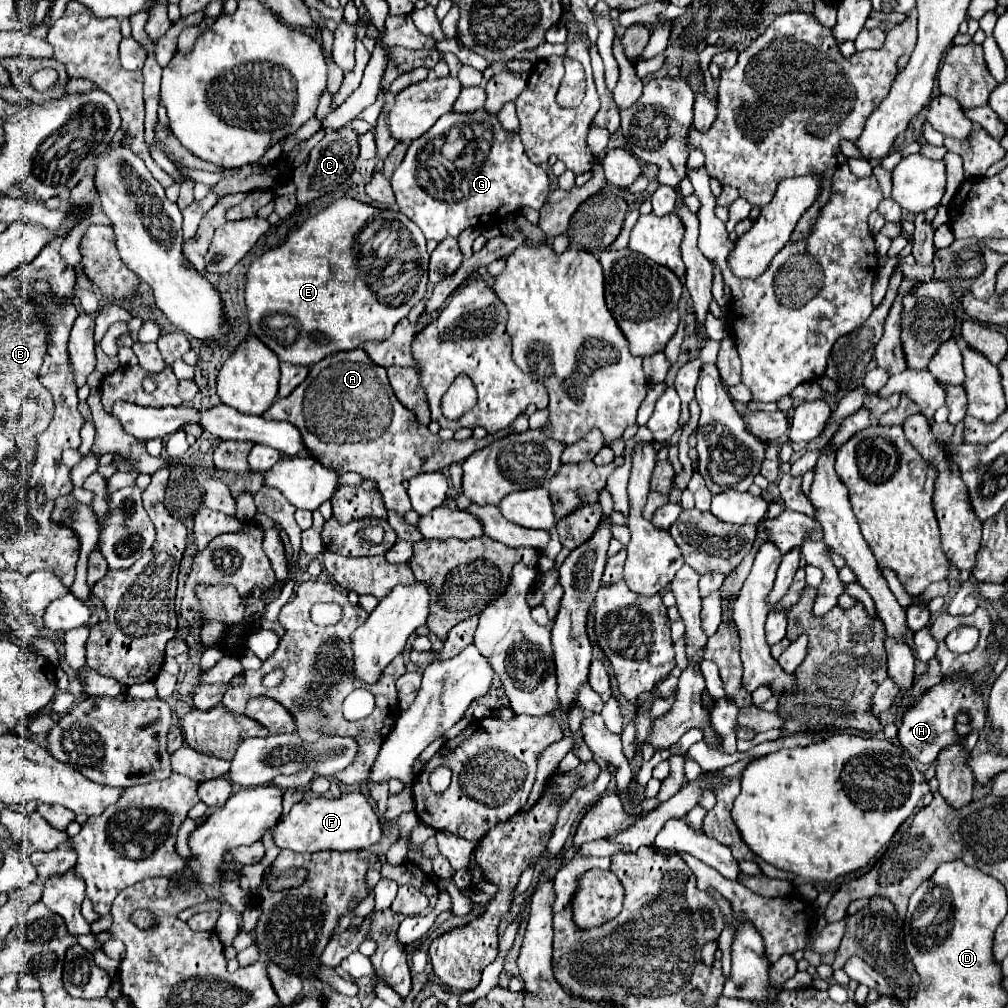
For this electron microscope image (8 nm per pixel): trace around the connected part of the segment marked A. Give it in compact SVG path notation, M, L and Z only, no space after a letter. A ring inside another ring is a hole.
M361 348L337 352L313 364L305 382L301 382L289 398L277 398L263 418L291 422L301 432L307 452L319 458L321 464L333 466L333 470L341 470L341 474L357 472L377 482L385 506L401 516L411 510L409 496L401 484L403 480L421 472L445 470L493 440L513 430L525 432L529 428L527 416L519 414L511 428L489 434L481 442L475 438L443 442L431 434L427 426L419 424L415 414L395 398L385 368L377 366Z

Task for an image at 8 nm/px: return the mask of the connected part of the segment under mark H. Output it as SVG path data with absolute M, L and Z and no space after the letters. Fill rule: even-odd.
M945 678L943 682L939 682L937 686L933 686L931 690L927 690L921 700L909 708L899 724L899 742L901 746L913 754L921 764L931 764L935 762L935 758L939 756L941 750L961 742L963 736L957 734L955 730L955 716L959 712L967 712L971 718L971 728L973 732L981 732L985 728L987 722L987 710L985 710L985 700L983 696L977 692L977 684L971 678Z

